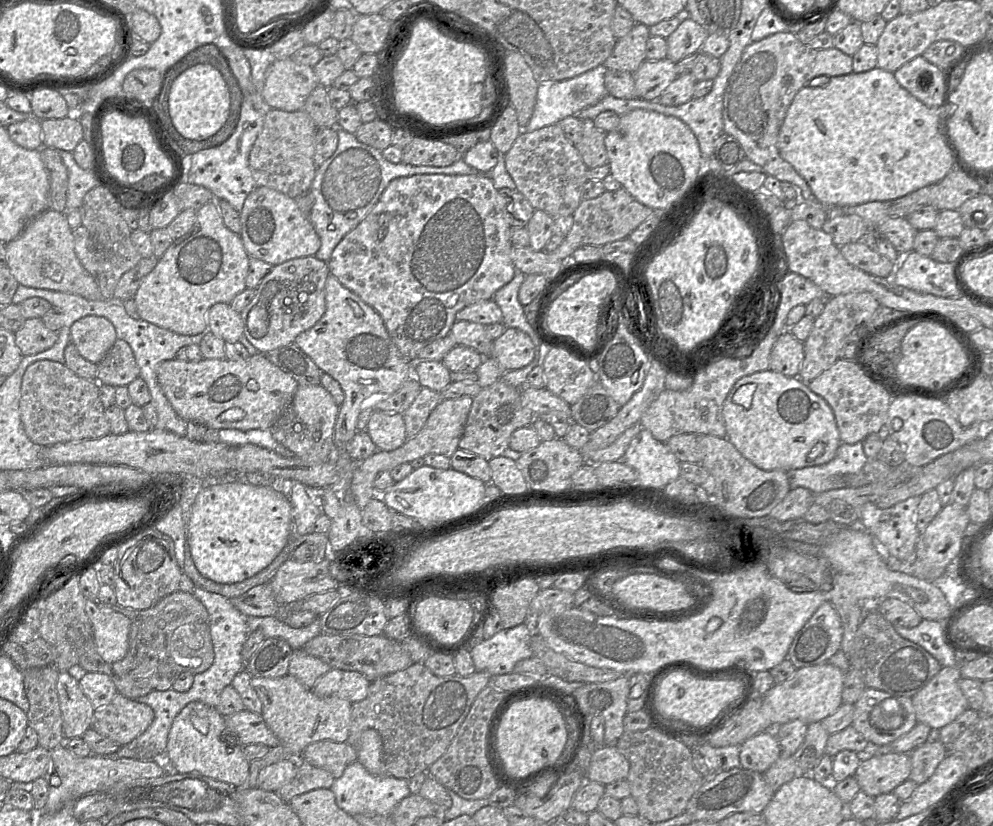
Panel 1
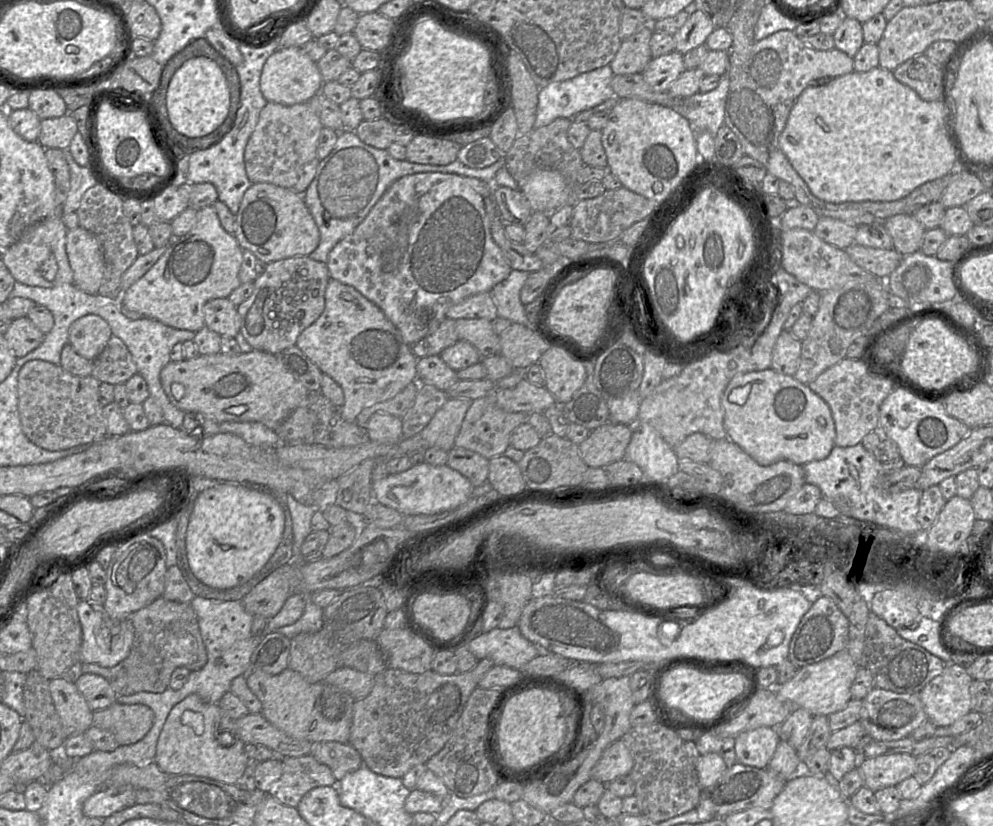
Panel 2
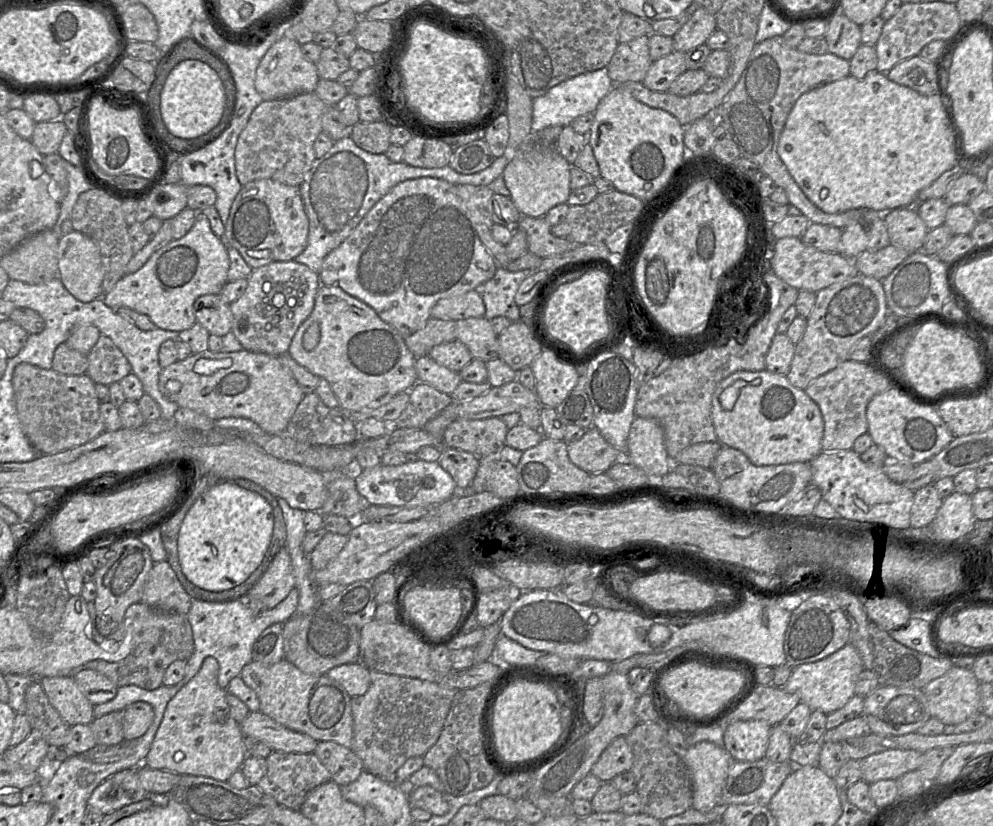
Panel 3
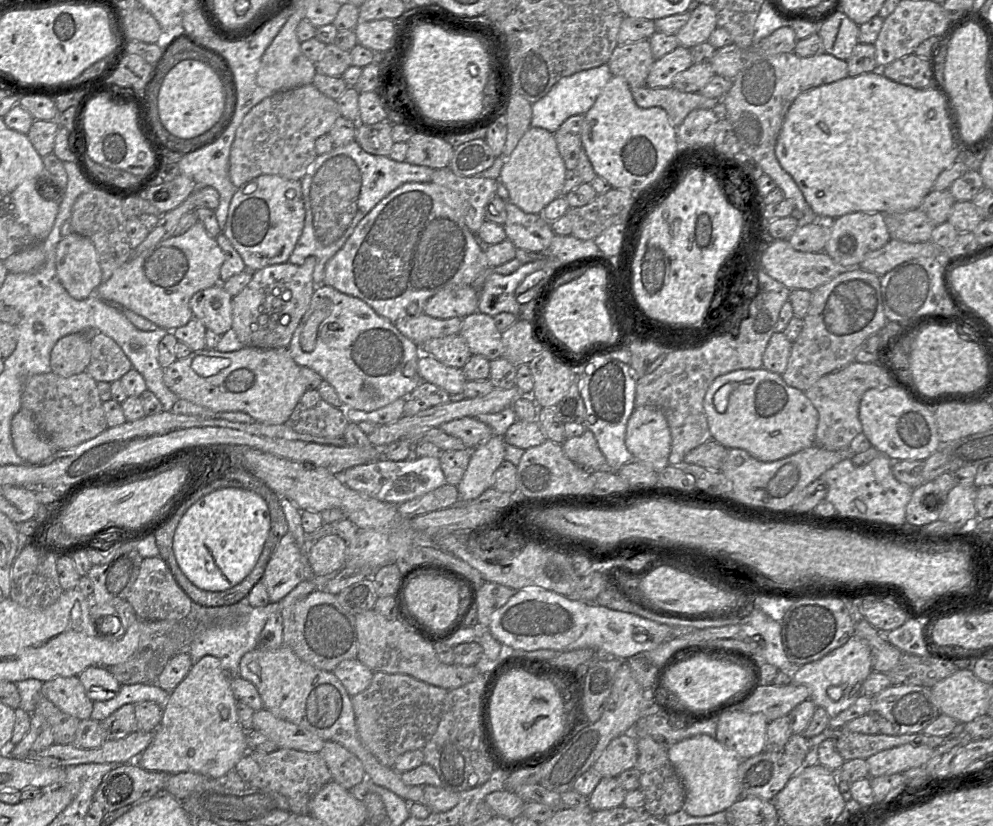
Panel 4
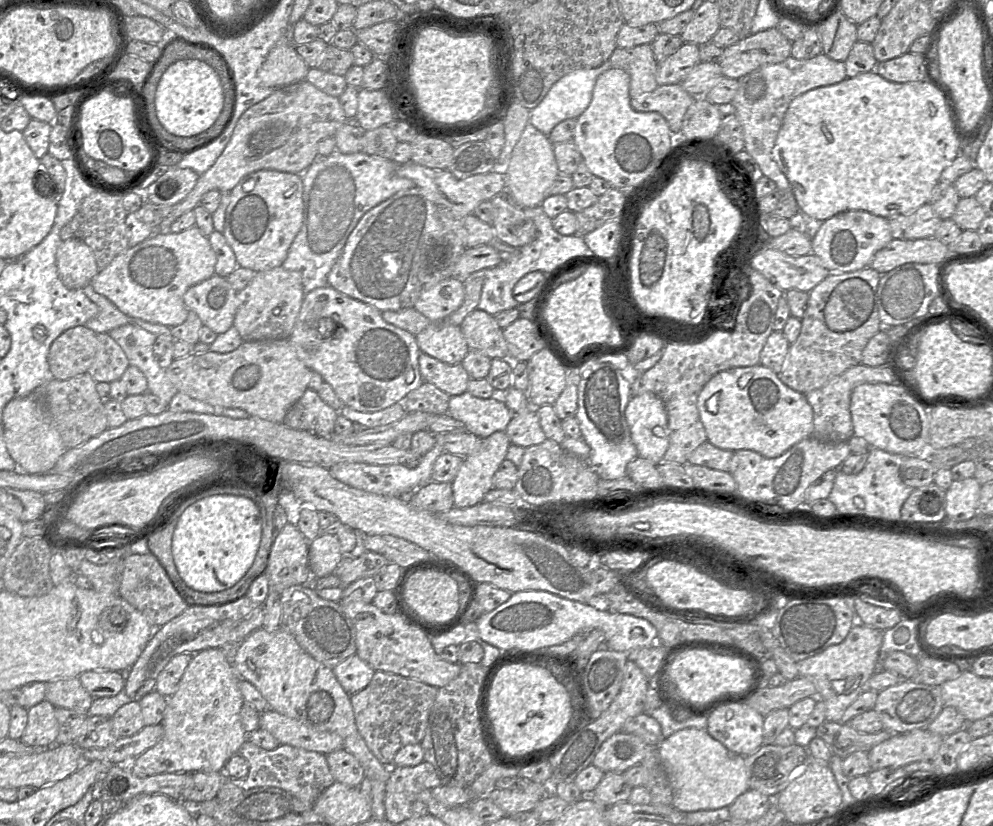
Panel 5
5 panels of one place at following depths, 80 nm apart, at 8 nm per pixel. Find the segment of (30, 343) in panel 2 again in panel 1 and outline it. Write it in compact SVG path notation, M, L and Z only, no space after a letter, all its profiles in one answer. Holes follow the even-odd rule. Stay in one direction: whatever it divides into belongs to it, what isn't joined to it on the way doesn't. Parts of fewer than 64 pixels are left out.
M28 318L15 332L15 343L23 356L34 355L51 348L58 333L45 326L41 318Z

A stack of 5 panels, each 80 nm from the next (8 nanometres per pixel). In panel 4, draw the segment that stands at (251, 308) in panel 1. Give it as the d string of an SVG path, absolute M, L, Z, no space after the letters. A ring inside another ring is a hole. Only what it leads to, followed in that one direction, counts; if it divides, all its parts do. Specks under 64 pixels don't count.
M309 257L302 266L285 262L253 273L251 281L232 300L232 329L244 346L288 348L294 331L310 307L317 286L312 277L315 263L316 258Z

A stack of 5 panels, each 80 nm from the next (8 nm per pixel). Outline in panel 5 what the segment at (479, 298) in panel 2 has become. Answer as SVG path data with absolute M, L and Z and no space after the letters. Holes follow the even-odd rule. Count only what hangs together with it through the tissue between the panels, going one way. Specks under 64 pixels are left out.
M447 278L424 291L413 308L431 322L445 320L457 310L464 300L463 280Z

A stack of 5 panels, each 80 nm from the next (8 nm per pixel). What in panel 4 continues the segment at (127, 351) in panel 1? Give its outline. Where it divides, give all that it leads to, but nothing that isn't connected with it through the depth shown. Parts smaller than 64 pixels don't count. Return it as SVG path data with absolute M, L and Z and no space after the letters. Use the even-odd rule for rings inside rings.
M101 332L91 333L91 359L86 372L96 382L120 380L133 367L121 347Z

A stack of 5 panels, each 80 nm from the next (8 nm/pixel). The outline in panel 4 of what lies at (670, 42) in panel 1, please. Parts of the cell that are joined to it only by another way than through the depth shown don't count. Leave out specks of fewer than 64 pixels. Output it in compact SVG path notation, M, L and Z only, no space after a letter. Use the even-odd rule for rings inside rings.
M700 3L691 12L688 22L676 33L679 45L690 49L706 42L717 27L714 5Z

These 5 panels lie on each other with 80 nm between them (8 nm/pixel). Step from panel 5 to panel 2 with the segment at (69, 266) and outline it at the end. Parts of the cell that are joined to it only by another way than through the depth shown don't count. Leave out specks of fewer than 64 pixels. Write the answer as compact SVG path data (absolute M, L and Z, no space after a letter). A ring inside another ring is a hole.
M78 226L68 230L66 235L66 252L73 271L73 284L87 294L97 294L104 276L104 257L97 238L88 230Z

